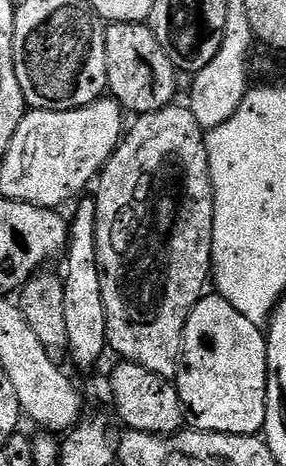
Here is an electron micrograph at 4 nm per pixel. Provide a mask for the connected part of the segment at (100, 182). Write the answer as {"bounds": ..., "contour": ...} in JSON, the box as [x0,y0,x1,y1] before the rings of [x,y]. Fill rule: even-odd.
{"bounds":[93,103,214,379],"contour":[[[171,103],[165,109],[160,111],[152,111],[151,113],[141,114],[137,118],[138,121],[134,126],[129,126],[128,132],[118,143],[118,148],[114,150],[114,154],[106,160],[106,166],[103,167],[101,173],[96,178],[96,186],[98,185],[98,193],[93,194],[96,203],[96,259],[100,267],[100,291],[104,291],[104,315],[106,316],[106,344],[111,350],[115,349],[121,360],[134,361],[140,367],[144,367],[148,371],[152,371],[156,375],[167,379],[177,378],[180,368],[180,358],[182,356],[182,336],[184,335],[184,327],[188,323],[188,315],[192,315],[192,307],[196,307],[196,303],[207,292],[208,282],[212,277],[210,260],[212,259],[212,227],[214,226],[214,188],[212,187],[212,179],[210,178],[210,164],[208,163],[208,151],[206,150],[206,133],[200,123],[196,121],[196,117],[185,104]]]}

